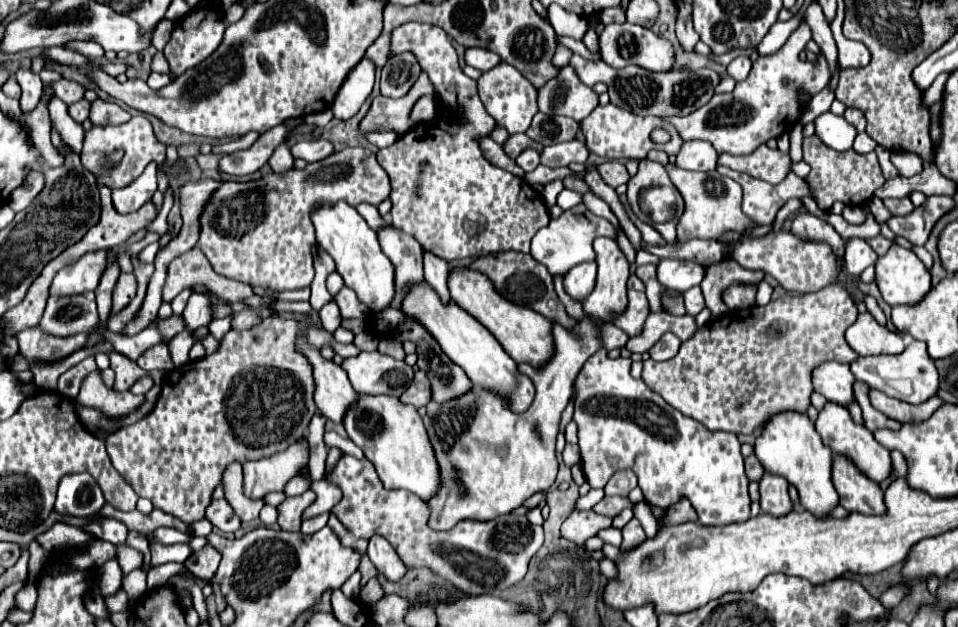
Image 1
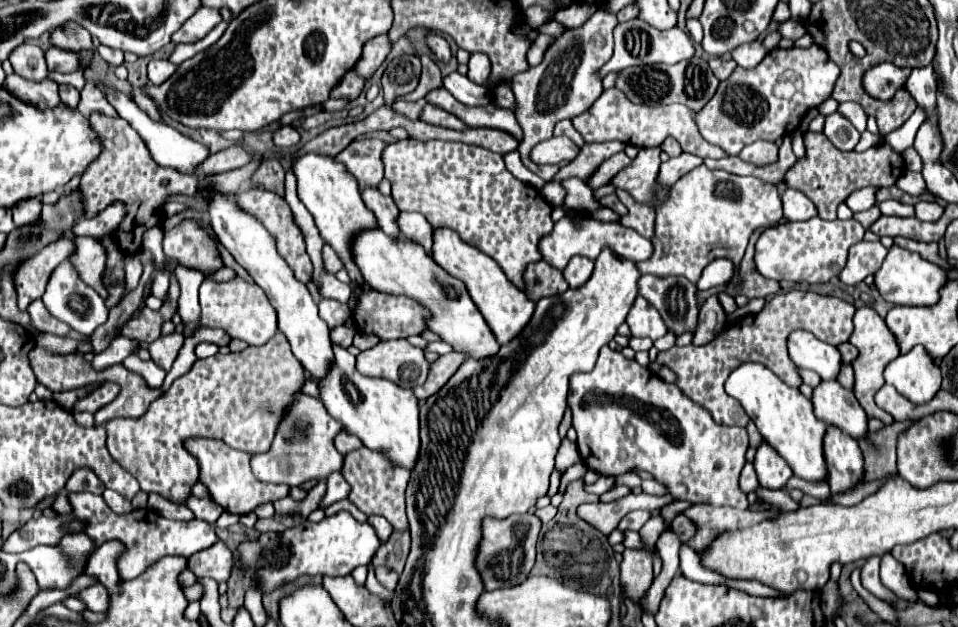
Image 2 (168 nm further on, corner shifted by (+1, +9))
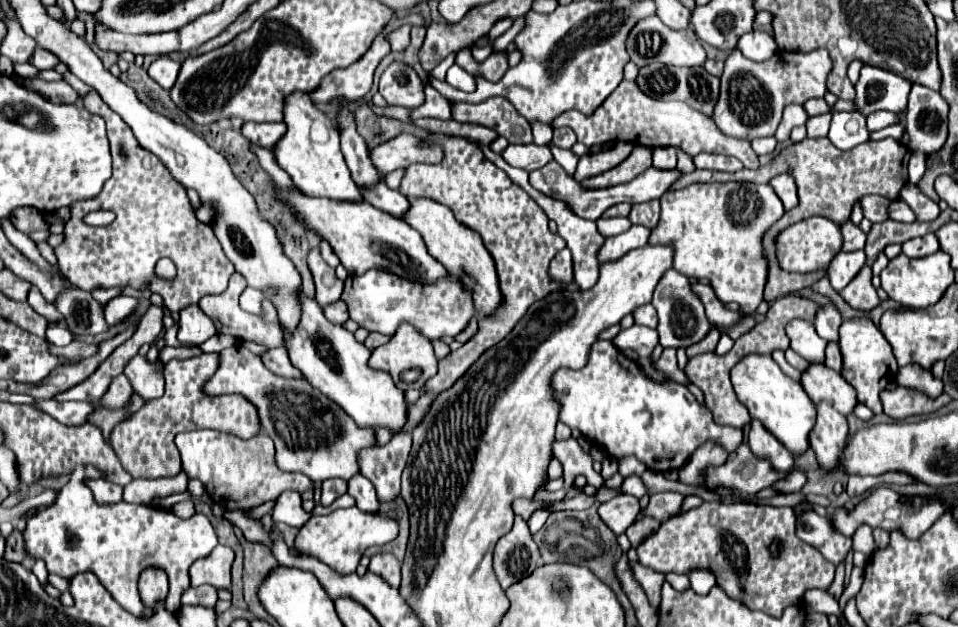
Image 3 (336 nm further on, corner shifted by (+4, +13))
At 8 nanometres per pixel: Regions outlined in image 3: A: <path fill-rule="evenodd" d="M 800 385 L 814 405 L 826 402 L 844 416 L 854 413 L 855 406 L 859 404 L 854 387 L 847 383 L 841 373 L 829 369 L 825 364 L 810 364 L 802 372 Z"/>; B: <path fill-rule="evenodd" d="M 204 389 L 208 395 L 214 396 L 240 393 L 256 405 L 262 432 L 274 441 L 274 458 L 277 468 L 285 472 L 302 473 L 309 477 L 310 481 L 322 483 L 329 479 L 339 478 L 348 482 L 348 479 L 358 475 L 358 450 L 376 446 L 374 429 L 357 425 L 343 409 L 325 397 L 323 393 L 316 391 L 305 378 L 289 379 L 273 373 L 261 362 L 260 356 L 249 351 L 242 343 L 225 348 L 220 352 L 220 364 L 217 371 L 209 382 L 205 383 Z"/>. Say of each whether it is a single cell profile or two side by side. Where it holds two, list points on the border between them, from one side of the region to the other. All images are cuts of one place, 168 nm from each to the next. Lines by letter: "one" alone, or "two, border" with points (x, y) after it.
A: one
B: one

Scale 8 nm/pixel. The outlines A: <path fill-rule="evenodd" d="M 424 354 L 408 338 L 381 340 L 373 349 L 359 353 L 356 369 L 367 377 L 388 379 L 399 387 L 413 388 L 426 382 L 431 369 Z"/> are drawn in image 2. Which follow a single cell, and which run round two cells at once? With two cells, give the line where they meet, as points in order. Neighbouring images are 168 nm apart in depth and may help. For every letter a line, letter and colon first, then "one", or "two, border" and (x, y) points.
A: one

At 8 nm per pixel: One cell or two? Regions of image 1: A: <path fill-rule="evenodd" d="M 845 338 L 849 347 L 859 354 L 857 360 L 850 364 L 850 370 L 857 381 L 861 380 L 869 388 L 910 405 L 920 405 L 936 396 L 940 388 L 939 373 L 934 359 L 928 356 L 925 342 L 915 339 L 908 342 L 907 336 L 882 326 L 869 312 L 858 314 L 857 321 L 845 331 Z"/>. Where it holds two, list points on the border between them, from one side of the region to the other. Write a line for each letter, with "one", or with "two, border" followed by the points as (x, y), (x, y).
A: two, border (907, 341), (905, 347), (898, 353), (879, 353), (877, 355), (872, 354), (859, 357)

